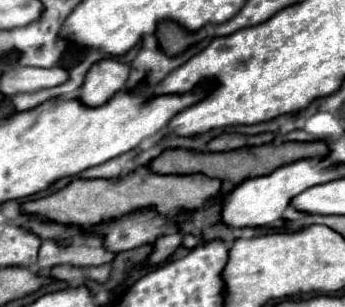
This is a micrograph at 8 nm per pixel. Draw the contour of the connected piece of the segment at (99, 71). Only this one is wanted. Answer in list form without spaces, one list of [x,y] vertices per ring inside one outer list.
[[[100,59],[96,61],[82,85],[80,101],[90,107],[104,105],[114,93],[126,87],[130,67],[118,59]]]

